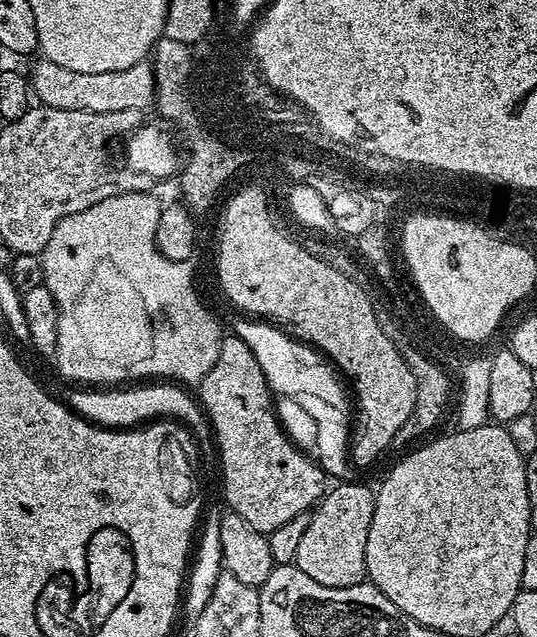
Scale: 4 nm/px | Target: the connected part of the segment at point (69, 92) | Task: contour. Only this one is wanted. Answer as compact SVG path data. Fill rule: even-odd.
M39 59L28 81L31 93L43 106L61 108L65 111L116 112L127 108L133 111L147 111L155 103L156 82L153 63L140 60L128 69L116 72L75 72L64 65L58 65L50 59Z

